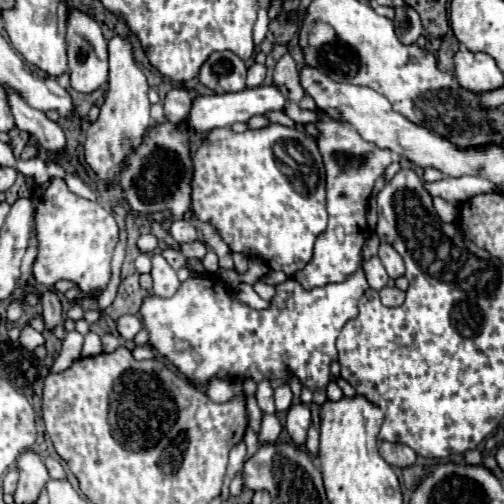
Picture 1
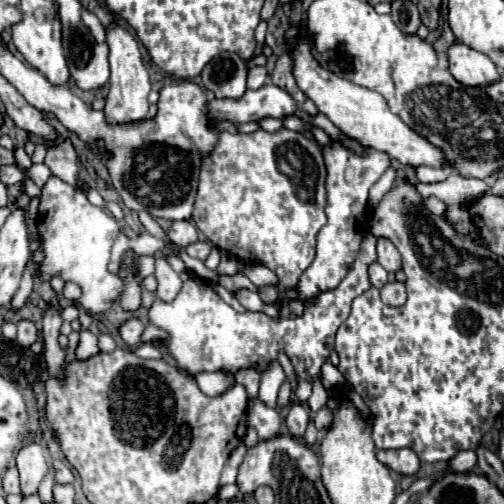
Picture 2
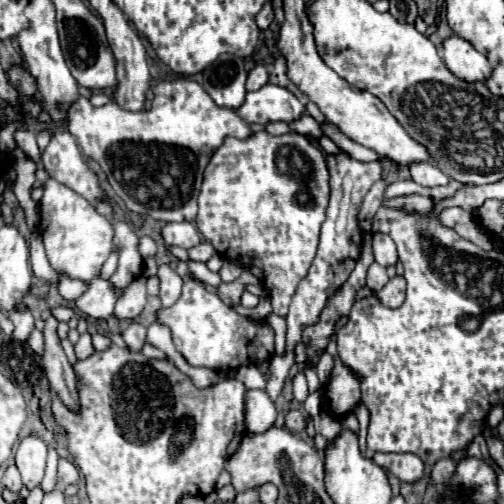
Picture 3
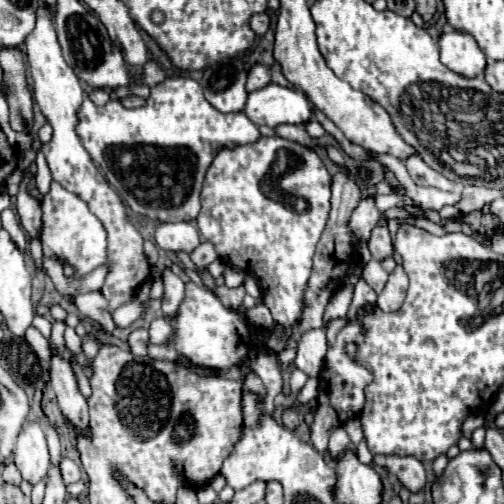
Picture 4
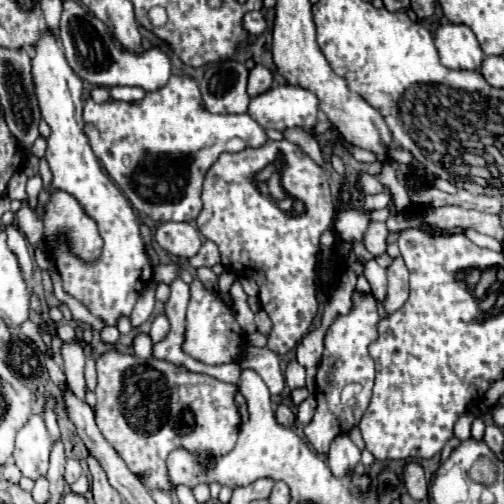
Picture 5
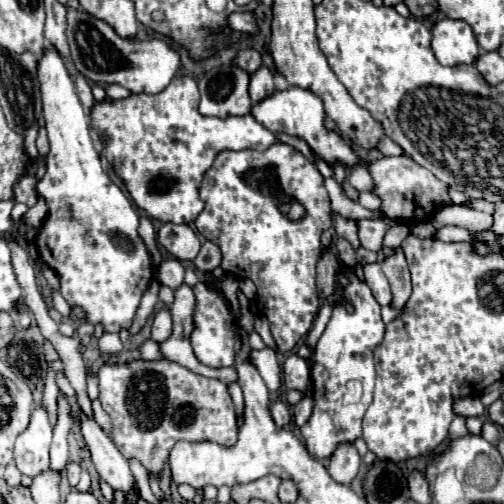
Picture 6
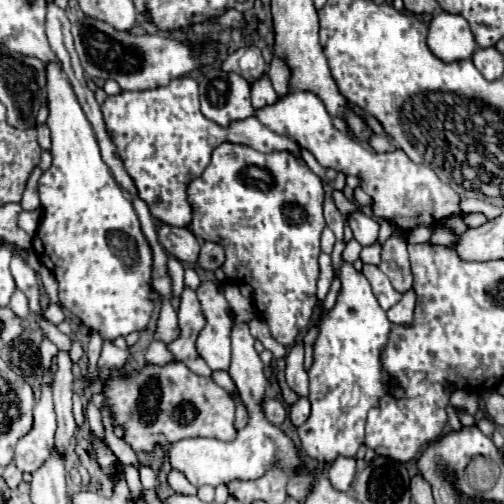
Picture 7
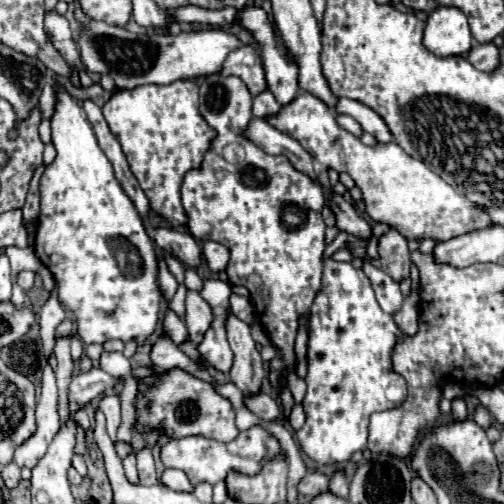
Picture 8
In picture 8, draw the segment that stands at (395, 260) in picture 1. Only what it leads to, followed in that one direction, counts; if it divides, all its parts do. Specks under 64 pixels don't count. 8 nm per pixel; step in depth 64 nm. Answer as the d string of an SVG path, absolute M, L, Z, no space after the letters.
M334 194L330 206L336 214L338 228L342 232L348 232L348 234L356 236L358 240L370 240L372 238L372 226L354 210L354 206L350 202L346 202L342 196Z

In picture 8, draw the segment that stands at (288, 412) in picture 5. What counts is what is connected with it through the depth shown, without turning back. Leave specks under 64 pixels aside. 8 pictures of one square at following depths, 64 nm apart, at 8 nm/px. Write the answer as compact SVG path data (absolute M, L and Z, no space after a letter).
M256 394L252 398L246 398L244 402L262 420L278 420L282 416L280 404L276 400L272 400L270 396L266 396L266 394Z

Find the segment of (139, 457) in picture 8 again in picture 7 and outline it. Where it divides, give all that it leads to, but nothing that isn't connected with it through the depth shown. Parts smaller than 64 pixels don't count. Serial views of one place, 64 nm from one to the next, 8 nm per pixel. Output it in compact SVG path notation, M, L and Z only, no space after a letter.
M140 464L138 471L143 488L156 487L156 476L151 467Z

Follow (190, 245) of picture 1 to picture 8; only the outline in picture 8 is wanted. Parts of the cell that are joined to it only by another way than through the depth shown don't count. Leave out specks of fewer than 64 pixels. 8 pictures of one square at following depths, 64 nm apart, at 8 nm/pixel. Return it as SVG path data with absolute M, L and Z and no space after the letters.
M204 242L202 246L202 254L204 254L204 262L208 264L208 268L212 272L220 272L226 268L228 260L230 260L230 252L228 248L224 248L218 242Z

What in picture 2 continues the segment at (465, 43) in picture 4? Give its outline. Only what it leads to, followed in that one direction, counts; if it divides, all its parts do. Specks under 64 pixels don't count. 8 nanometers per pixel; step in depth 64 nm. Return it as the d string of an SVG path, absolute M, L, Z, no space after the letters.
M456 42L448 50L450 72L464 86L486 88L500 80L500 70L496 64L482 52L476 52L462 42Z

